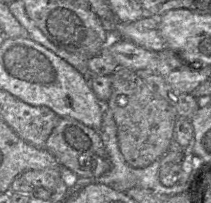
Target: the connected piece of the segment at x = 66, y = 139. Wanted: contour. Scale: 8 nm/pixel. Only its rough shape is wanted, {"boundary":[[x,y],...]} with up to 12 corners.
{"boundary":[[60,118],[45,143],[81,178],[109,171],[98,131]]}

